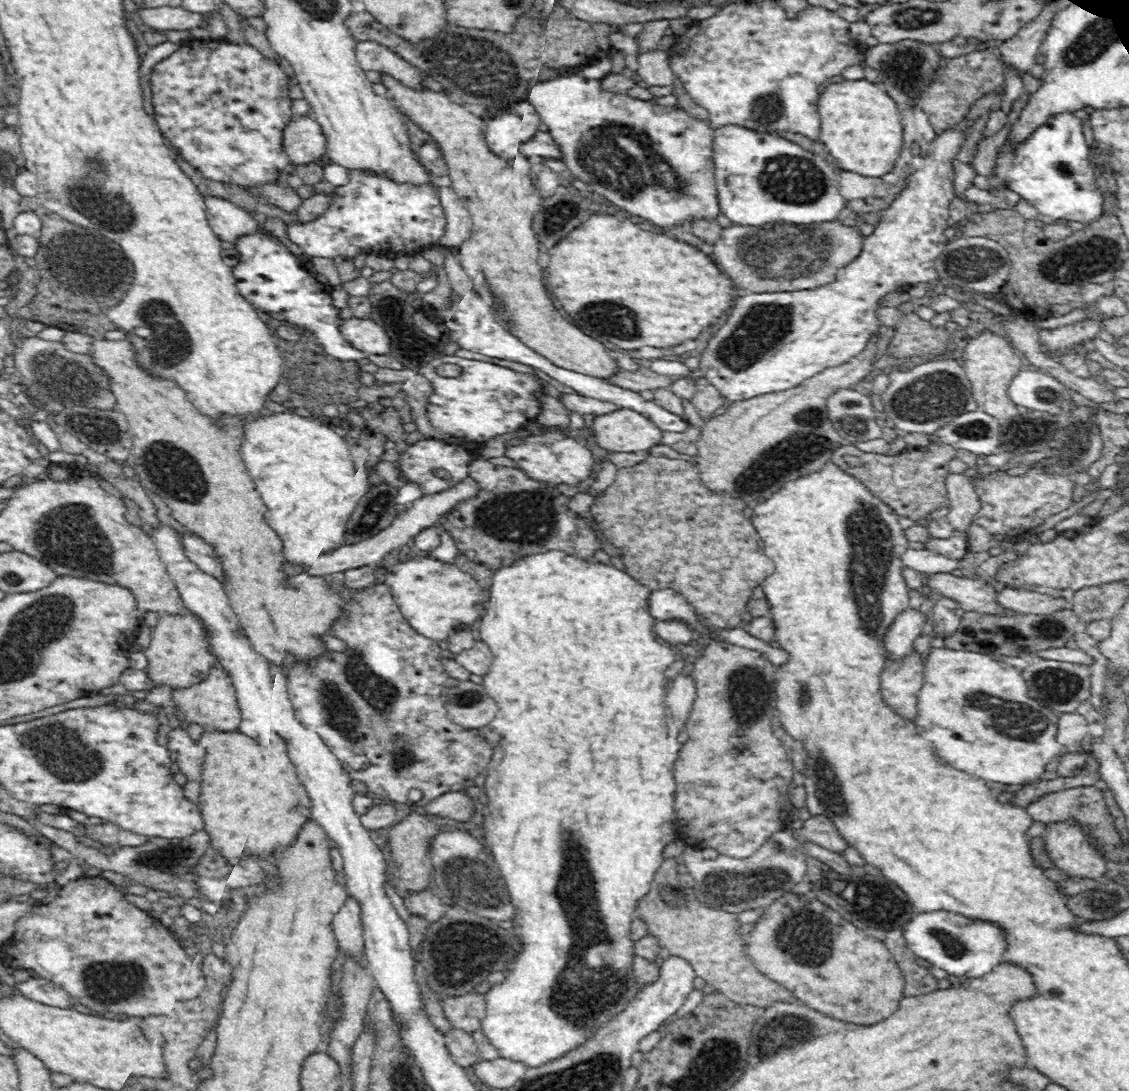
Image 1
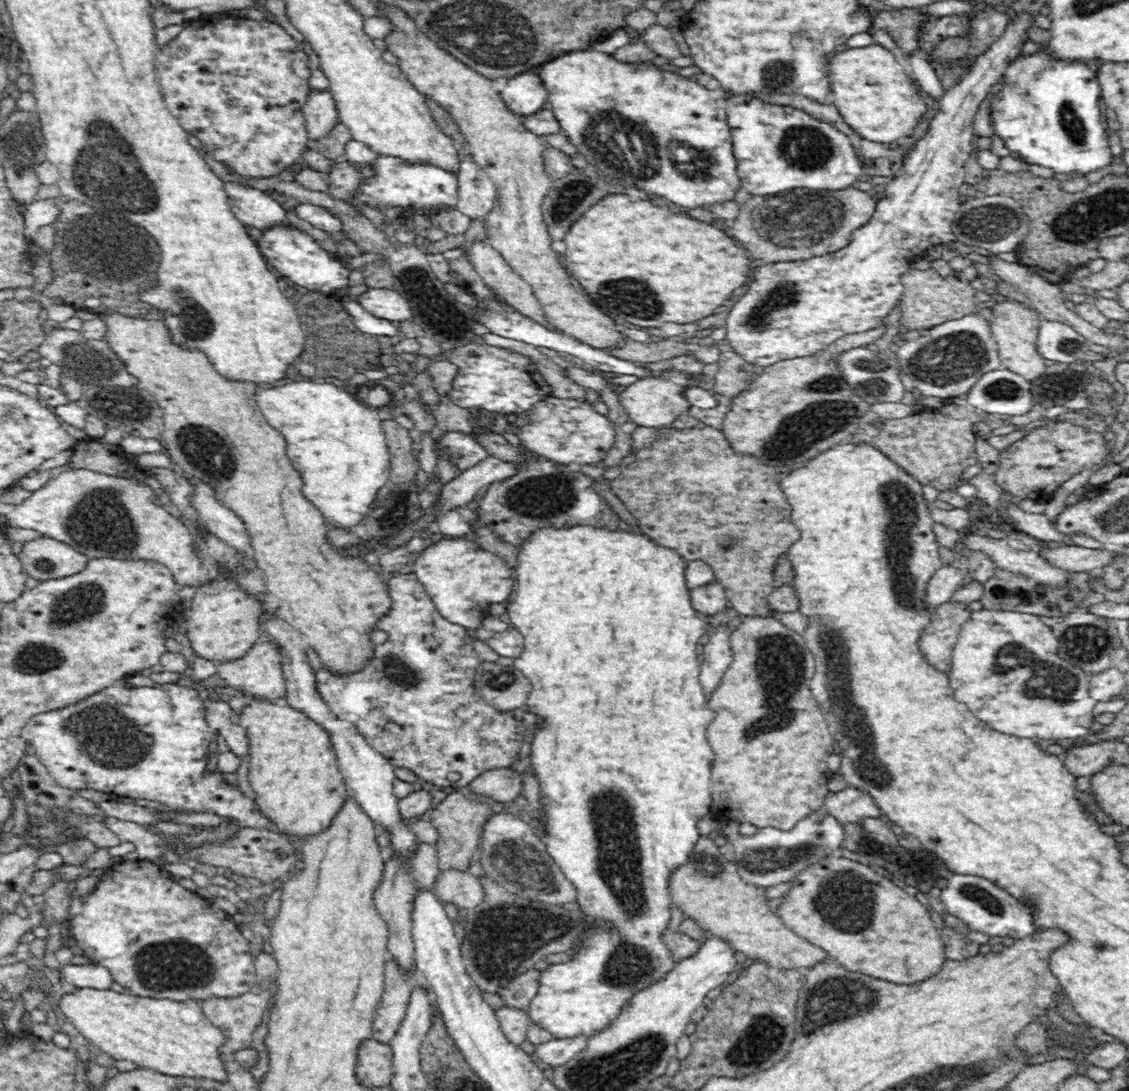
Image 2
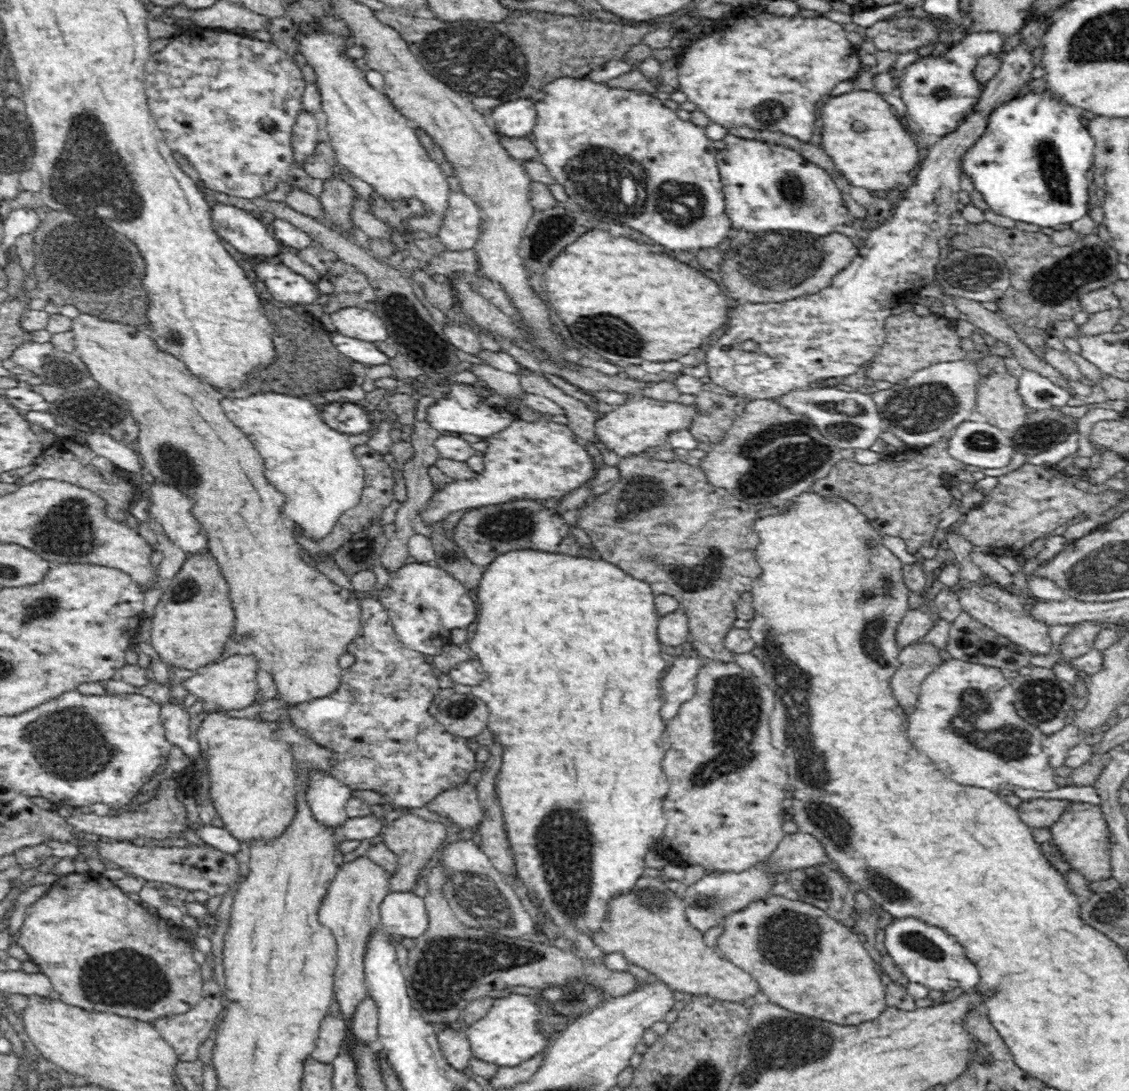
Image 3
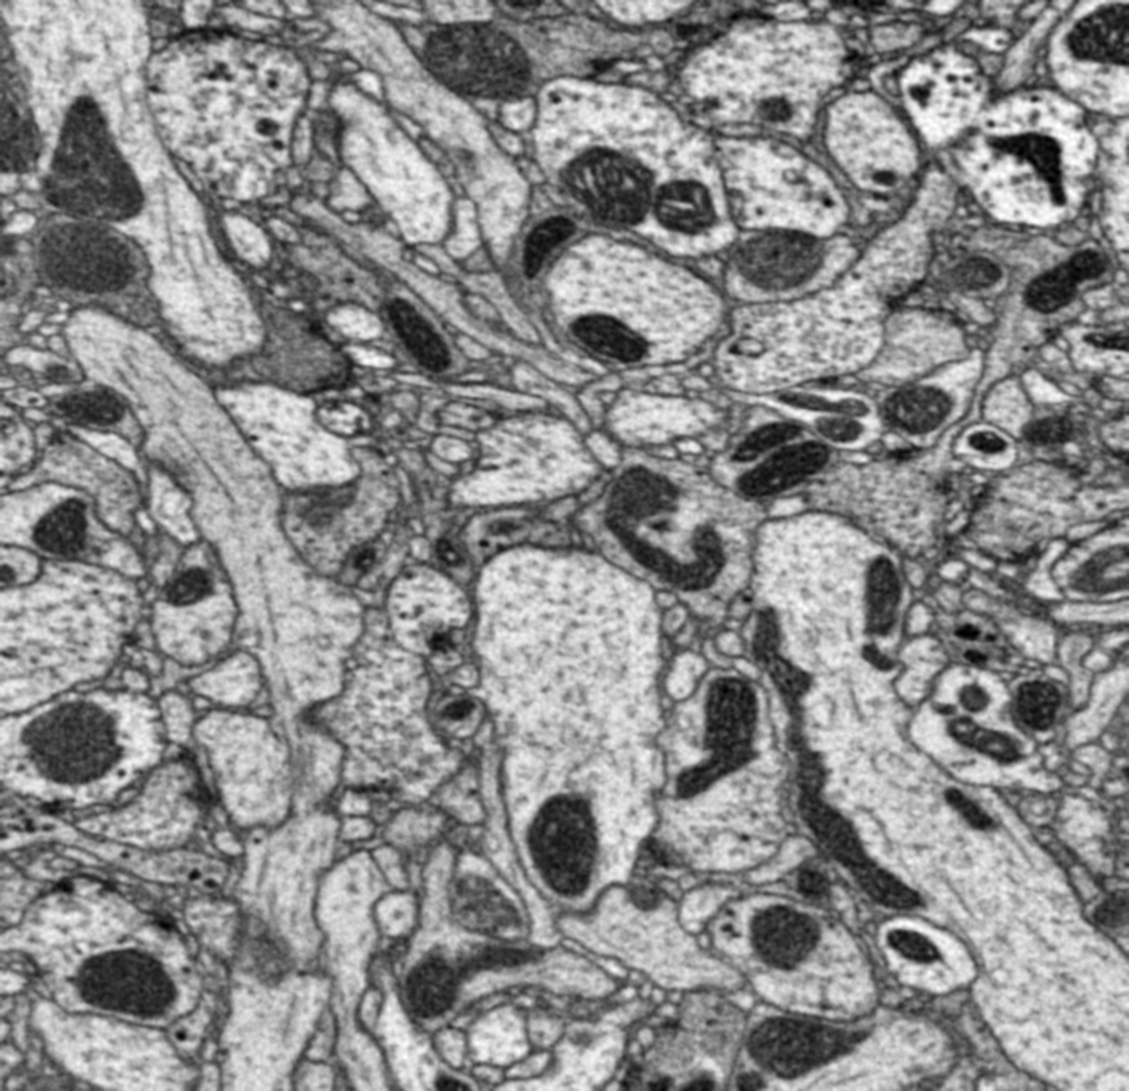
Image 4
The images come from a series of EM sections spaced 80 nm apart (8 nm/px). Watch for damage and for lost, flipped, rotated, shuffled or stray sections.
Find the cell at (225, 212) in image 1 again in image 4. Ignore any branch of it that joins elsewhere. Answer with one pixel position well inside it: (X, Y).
(249, 241)

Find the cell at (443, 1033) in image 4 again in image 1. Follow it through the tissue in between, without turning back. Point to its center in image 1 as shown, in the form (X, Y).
(460, 1044)

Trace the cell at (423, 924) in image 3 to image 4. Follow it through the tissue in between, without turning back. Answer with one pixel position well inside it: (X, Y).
(397, 914)

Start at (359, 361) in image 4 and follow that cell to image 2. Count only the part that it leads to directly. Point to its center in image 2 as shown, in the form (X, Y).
(366, 322)

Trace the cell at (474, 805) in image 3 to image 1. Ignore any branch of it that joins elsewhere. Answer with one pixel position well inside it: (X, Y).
(456, 806)

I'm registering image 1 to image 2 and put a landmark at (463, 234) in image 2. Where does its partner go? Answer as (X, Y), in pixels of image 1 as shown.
(441, 267)

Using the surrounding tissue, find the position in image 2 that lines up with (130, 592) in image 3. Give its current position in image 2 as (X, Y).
(164, 581)

